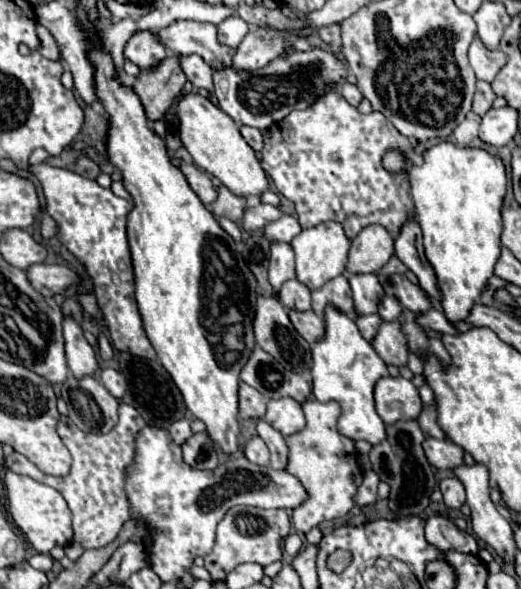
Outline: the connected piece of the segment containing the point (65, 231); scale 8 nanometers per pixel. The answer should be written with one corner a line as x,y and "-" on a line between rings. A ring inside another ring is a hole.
31,164
29,172
41,182
47,198
47,214
57,224
57,238
63,246
77,256
85,266
95,284
95,296
103,312
101,324
109,330
111,342
117,350
127,350
135,356
157,358
141,322
137,310
135,286
133,286
133,266
127,244
127,214
133,210
131,200
115,196
109,188
101,188
95,180
87,180
71,170
53,168
49,164

